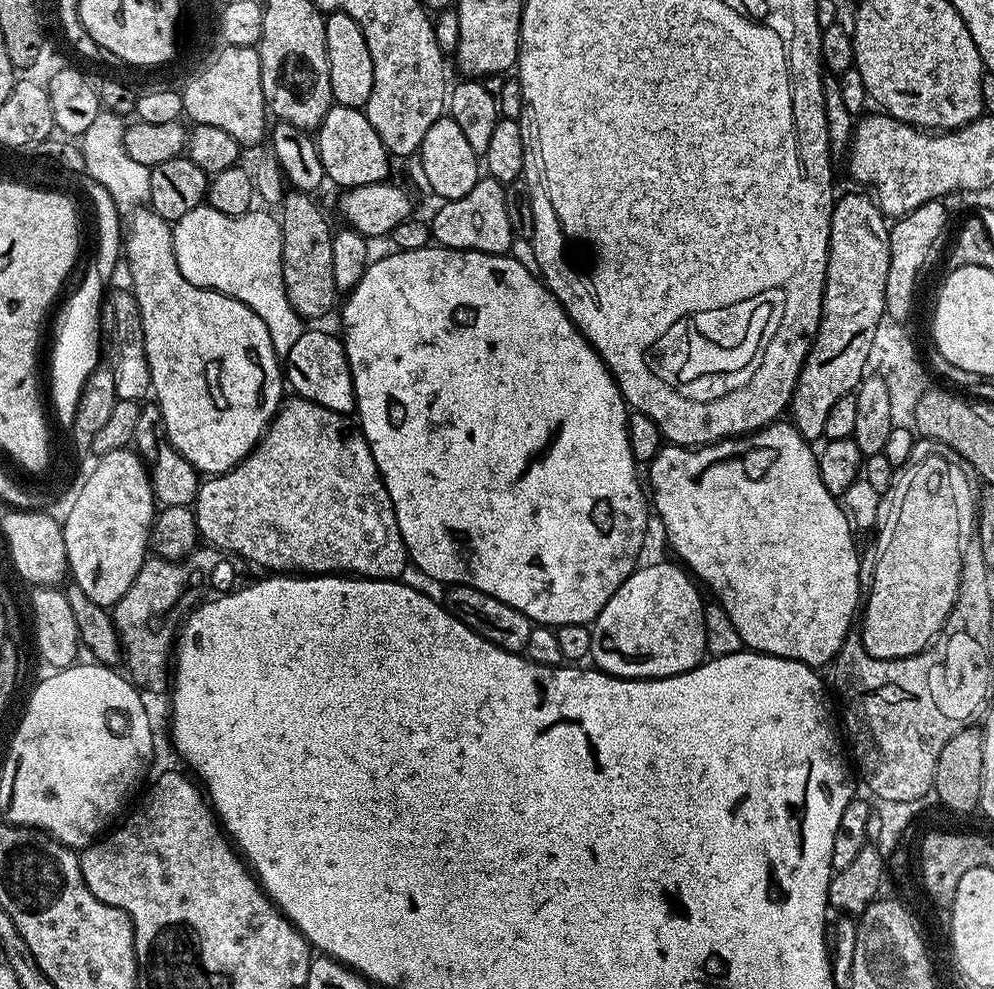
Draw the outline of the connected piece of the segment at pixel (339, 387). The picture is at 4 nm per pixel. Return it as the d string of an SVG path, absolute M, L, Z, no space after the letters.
M320 326L309 327L294 342L294 347L288 356L283 357L282 371L286 377L286 384L292 388L297 397L309 400L326 410L355 413L356 395L354 394L354 382L350 374L350 366L346 358L344 341L339 335L332 332L323 332Z

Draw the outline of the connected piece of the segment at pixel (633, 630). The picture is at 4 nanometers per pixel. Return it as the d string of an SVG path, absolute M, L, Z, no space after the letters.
M679 563L676 564L637 567L597 614L591 625L590 660L600 671L608 672L611 676L626 676L629 680L660 680L663 676L677 676L697 668L705 659L708 650L704 625L705 601L700 600L701 589L697 581Z

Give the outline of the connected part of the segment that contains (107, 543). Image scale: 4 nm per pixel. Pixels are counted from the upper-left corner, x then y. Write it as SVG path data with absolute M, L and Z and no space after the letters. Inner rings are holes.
M131 447L107 452L105 456L100 457L97 470L87 479L74 510L62 525L68 571L91 605L107 609L115 607L133 585L138 570L142 570L150 552L150 529L157 511L158 505L152 492L152 479L148 476L148 469Z

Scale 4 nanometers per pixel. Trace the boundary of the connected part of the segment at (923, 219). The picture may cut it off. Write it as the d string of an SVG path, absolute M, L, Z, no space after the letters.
M931 200L918 210L899 217L891 225L888 237L890 238L890 274L886 274L886 315L901 322L907 321L912 312L912 303L916 300L916 279L932 252L932 247L940 240L944 227L950 221L950 215L941 204L941 201Z

